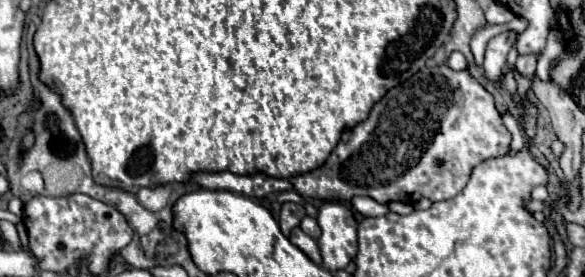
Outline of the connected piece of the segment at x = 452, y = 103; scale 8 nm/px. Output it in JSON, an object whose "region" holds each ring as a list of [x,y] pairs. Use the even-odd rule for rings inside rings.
{"region":[[[441,64],[439,68],[427,68],[423,72],[413,74],[413,78],[405,80],[403,84],[395,86],[381,98],[369,118],[355,128],[347,130],[339,144],[333,148],[331,156],[327,162],[307,174],[299,174],[293,178],[271,178],[265,174],[255,174],[255,176],[237,176],[231,172],[199,172],[193,176],[197,184],[209,190],[231,190],[245,194],[249,198],[263,198],[273,192],[285,192],[285,190],[295,190],[303,196],[323,200],[323,202],[349,202],[353,196],[367,196],[377,200],[379,204],[389,204],[393,200],[399,202],[417,202],[419,198],[429,198],[433,202],[437,200],[449,200],[455,194],[459,194],[475,164],[483,162],[485,158],[491,156],[501,156],[509,150],[511,144],[511,134],[505,128],[501,114],[495,108],[493,96],[469,74],[469,70],[451,70],[447,64]],[[437,160],[443,162],[443,166],[437,166]]]}

